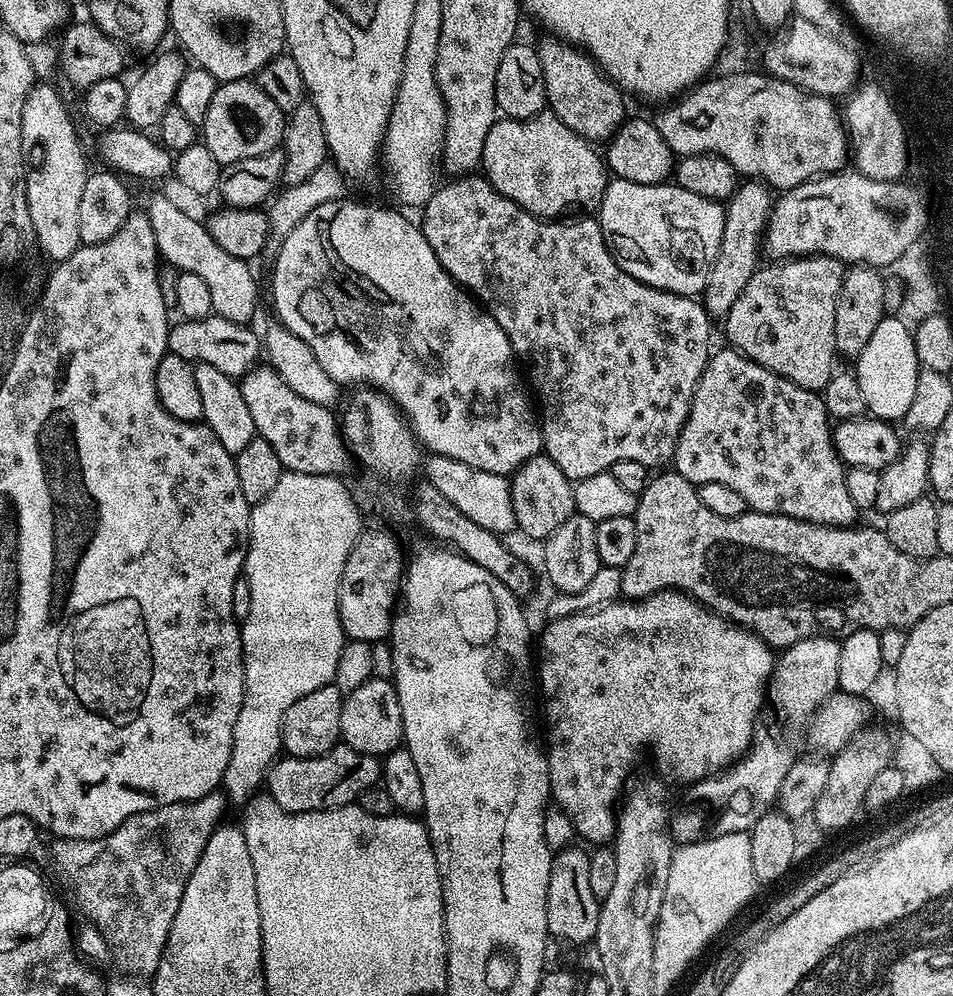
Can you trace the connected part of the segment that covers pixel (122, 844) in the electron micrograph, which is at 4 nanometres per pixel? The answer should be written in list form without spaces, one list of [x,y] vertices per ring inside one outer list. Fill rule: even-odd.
[[[217,790],[197,800],[134,814],[102,838],[55,841],[52,852],[56,855],[56,868],[68,883],[77,906],[92,919],[89,920],[91,927],[100,931],[108,941],[111,955],[116,955],[124,971],[121,973],[132,978],[151,978],[158,970],[174,914],[178,914],[178,902],[182,902],[182,890],[190,874],[194,874],[194,866],[198,866],[198,858],[202,858],[210,834],[225,819],[224,804],[226,797],[223,791]]]

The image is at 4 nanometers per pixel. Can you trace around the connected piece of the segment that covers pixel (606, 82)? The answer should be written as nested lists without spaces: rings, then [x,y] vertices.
[[[547,38],[538,44],[536,53],[542,62],[542,78],[546,82],[547,107],[552,115],[574,134],[584,137],[589,142],[607,142],[616,135],[626,119],[624,100],[626,96],[616,87],[610,77],[597,66],[595,60],[582,48],[559,38]]]

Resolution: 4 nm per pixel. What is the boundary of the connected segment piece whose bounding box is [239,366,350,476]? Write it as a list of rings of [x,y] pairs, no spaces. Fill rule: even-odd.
[[[263,367],[249,369],[239,381],[250,418],[254,418],[257,437],[274,446],[278,462],[287,471],[319,476],[344,474],[350,461],[350,448],[338,423],[337,413],[335,416],[330,409],[323,408],[319,399],[290,390],[274,369]]]

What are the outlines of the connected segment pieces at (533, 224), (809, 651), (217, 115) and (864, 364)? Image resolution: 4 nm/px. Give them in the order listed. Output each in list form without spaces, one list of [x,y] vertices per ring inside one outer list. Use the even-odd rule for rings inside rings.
[[[464,174],[449,180],[452,180],[449,184],[441,183],[437,187],[422,209],[424,237],[426,242],[430,242],[430,250],[438,254],[438,262],[442,262],[442,266],[455,278],[456,283],[471,293],[477,301],[486,305],[487,311],[491,312],[498,326],[502,326],[513,353],[522,361],[526,372],[528,367],[528,372],[532,375],[531,387],[534,392],[536,387],[536,392],[540,395],[538,412],[542,417],[540,431],[543,451],[555,462],[558,470],[562,470],[562,474],[566,474],[566,478],[573,482],[607,472],[614,466],[614,462],[622,462],[626,458],[642,462],[650,470],[655,469],[655,464],[667,465],[676,449],[678,434],[690,414],[690,402],[702,378],[702,370],[708,365],[708,343],[712,340],[713,321],[703,303],[690,296],[679,296],[643,284],[638,282],[638,278],[626,274],[626,270],[618,266],[618,262],[609,252],[600,225],[595,219],[572,218],[567,222],[549,222],[503,196],[483,175]]]
[[[811,636],[794,642],[794,646],[783,649],[779,653],[772,670],[772,679],[768,681],[766,693],[767,703],[772,704],[772,712],[784,724],[793,724],[803,729],[818,711],[832,697],[838,689],[838,654],[840,653],[840,640],[834,636]]]
[[[251,79],[230,80],[217,87],[214,102],[210,102],[210,110],[206,110],[206,118],[202,125],[202,143],[210,150],[210,154],[214,154],[219,164],[233,164],[242,158],[264,156],[272,151],[283,141],[285,123],[285,113],[281,112],[275,102],[260,89],[259,84]]]
[[[888,314],[882,322],[878,322],[870,342],[866,342],[866,350],[856,357],[854,375],[858,378],[858,386],[862,386],[864,407],[875,419],[903,421],[913,401],[921,371],[915,350],[913,329],[904,326],[896,314]]]

